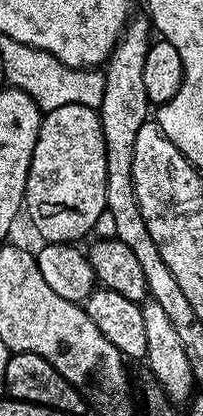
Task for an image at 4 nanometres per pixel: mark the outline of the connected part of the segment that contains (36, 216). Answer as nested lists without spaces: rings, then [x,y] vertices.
[[[65,104],[42,115],[37,144],[33,148],[31,167],[27,173],[27,197],[25,214],[31,217],[37,233],[44,243],[78,243],[94,231],[99,217],[107,209],[105,200],[105,136],[101,132],[101,120],[94,105]]]

